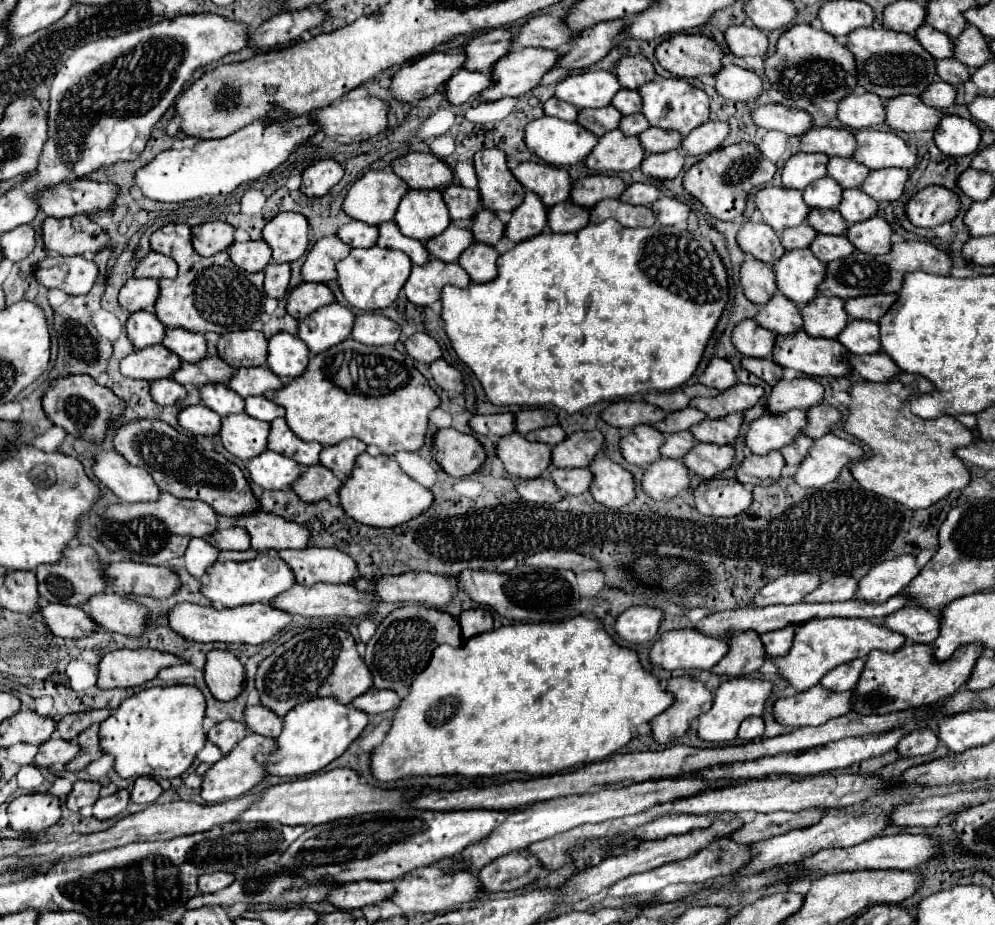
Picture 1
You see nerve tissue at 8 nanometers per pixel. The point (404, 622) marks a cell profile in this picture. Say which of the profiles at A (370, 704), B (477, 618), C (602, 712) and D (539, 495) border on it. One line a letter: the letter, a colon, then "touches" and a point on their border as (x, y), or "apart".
A: touches (382, 689)
B: touches (459, 629)
C: touches (432, 654)
D: apart

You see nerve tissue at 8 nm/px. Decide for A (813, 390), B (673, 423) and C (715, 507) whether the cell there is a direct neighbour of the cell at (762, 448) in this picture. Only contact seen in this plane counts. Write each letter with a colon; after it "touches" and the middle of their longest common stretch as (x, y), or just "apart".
A: touches (787, 411)
B: apart
C: apart

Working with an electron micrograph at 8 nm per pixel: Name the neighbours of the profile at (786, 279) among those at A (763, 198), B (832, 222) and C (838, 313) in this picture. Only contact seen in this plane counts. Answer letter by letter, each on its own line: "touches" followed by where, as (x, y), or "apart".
A: apart
B: apart
C: touches (810, 302)

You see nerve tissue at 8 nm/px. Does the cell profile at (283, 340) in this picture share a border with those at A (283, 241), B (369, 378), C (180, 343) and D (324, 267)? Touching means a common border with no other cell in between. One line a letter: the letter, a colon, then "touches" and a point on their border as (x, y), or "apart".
A: apart
B: touches (303, 371)
C: apart
D: apart

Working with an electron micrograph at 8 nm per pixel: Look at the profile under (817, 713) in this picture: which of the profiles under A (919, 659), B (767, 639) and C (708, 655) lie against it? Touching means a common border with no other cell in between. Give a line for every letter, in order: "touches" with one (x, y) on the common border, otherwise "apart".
A: touches (850, 702)
B: apart
C: apart

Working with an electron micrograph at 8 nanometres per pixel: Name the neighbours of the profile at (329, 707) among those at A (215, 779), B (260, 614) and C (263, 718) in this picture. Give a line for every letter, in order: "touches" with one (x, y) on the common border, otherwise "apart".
A: touches (262, 762)
B: apart
C: touches (281, 728)

